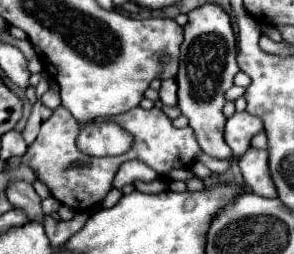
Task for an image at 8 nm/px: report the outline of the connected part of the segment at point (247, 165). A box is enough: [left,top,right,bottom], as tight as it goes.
[239,147,277,197]

